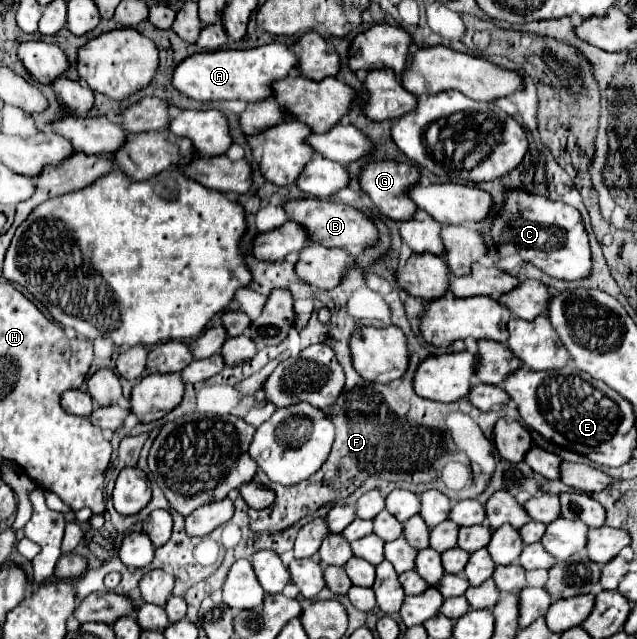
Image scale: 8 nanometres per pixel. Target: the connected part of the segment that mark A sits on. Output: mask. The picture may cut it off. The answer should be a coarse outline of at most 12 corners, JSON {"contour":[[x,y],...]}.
{"contour":[[284,43],[196,53],[172,87],[196,101],[262,101],[296,67]]}

